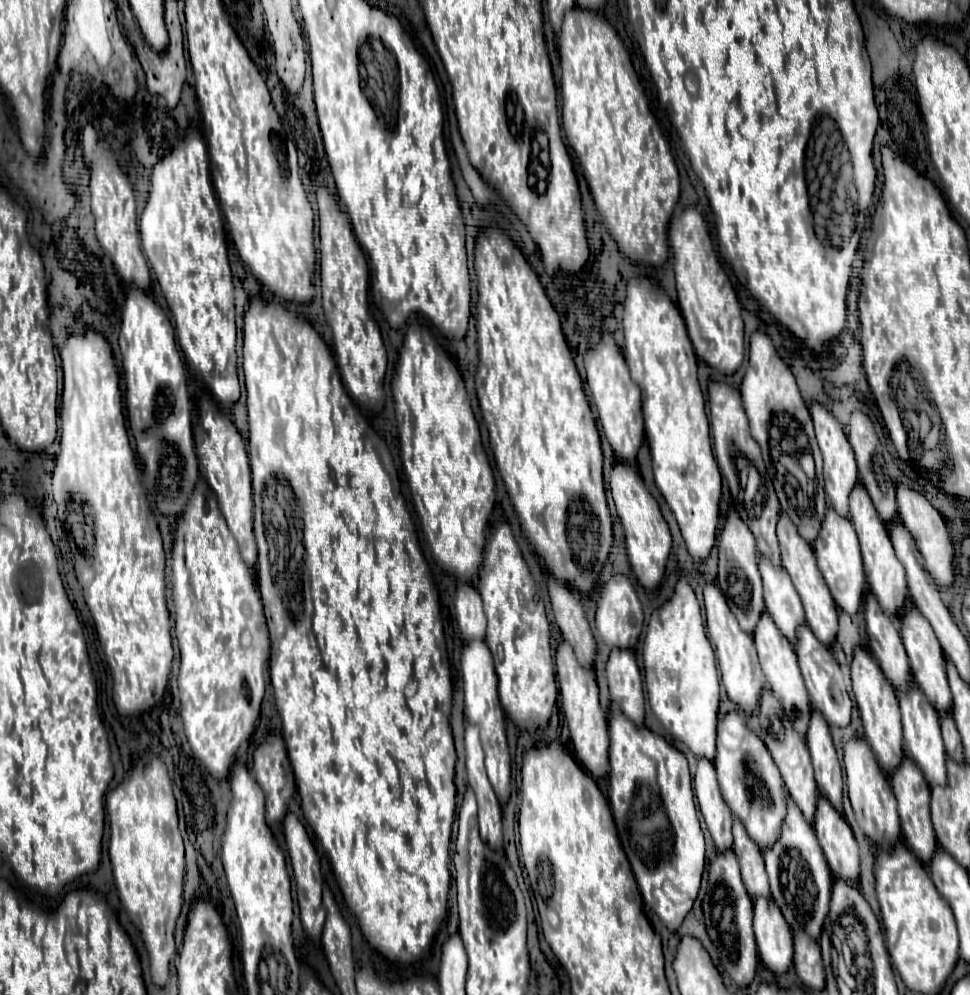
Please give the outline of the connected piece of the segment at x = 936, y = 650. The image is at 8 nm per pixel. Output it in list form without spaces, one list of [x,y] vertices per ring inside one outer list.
[[[906,606],[906,610],[902,610],[900,634],[902,634],[902,642],[906,646],[910,670],[912,670],[916,684],[920,686],[920,690],[926,694],[926,698],[932,702],[932,706],[938,712],[948,712],[952,708],[952,694],[950,694],[950,686],[946,680],[946,668],[944,668],[946,660],[944,660],[940,642],[934,634],[930,622],[926,622],[926,618],[922,618],[922,614],[918,614],[916,606]]]

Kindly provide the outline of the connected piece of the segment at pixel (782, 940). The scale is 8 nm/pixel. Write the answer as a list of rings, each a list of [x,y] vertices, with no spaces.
[[[772,898],[754,900],[754,934],[762,964],[774,974],[784,974],[794,956],[792,930]]]

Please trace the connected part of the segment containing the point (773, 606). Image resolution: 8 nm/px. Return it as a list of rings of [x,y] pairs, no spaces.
[[[760,558],[758,566],[764,582],[766,610],[774,618],[780,632],[794,644],[796,630],[800,624],[804,624],[804,608],[800,596],[794,590],[794,584],[790,582],[786,570],[776,568],[768,558]]]

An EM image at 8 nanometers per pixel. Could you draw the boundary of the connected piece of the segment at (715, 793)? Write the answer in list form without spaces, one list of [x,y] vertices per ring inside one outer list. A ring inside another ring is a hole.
[[[706,758],[698,760],[698,772],[694,776],[694,794],[718,850],[732,848],[732,814],[718,790],[718,778],[714,764]]]

